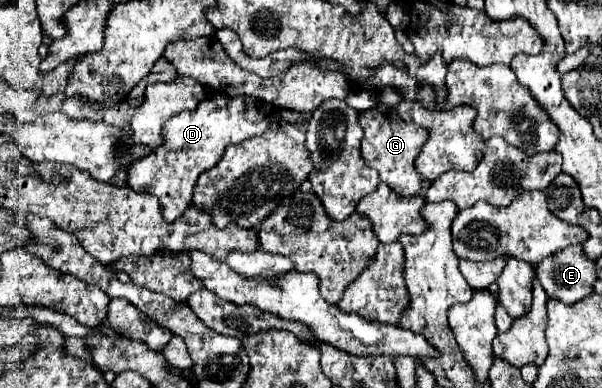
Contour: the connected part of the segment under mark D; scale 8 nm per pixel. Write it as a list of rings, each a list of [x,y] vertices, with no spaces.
[[[222,93],[202,100],[196,110],[180,112],[164,124],[164,144],[128,168],[128,186],[134,192],[156,196],[164,206],[164,218],[168,222],[178,220],[192,206],[198,176],[224,156],[226,146],[260,136],[270,124],[270,112],[270,104],[254,96],[230,97]]]

